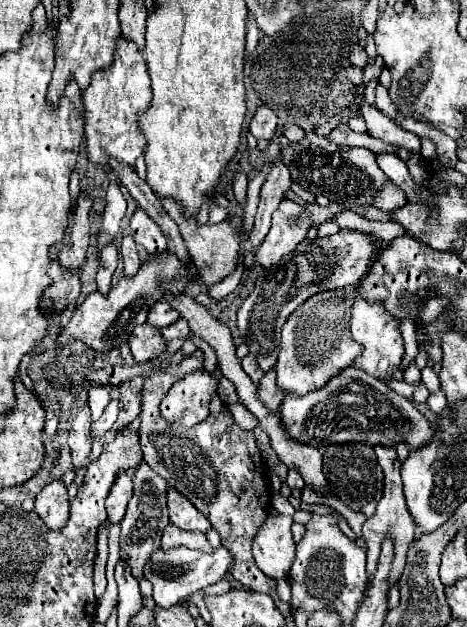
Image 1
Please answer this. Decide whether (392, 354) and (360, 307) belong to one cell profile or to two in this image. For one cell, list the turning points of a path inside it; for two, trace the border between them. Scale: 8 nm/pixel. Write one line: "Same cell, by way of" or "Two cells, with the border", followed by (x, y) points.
Same cell, by way of (372, 333)

